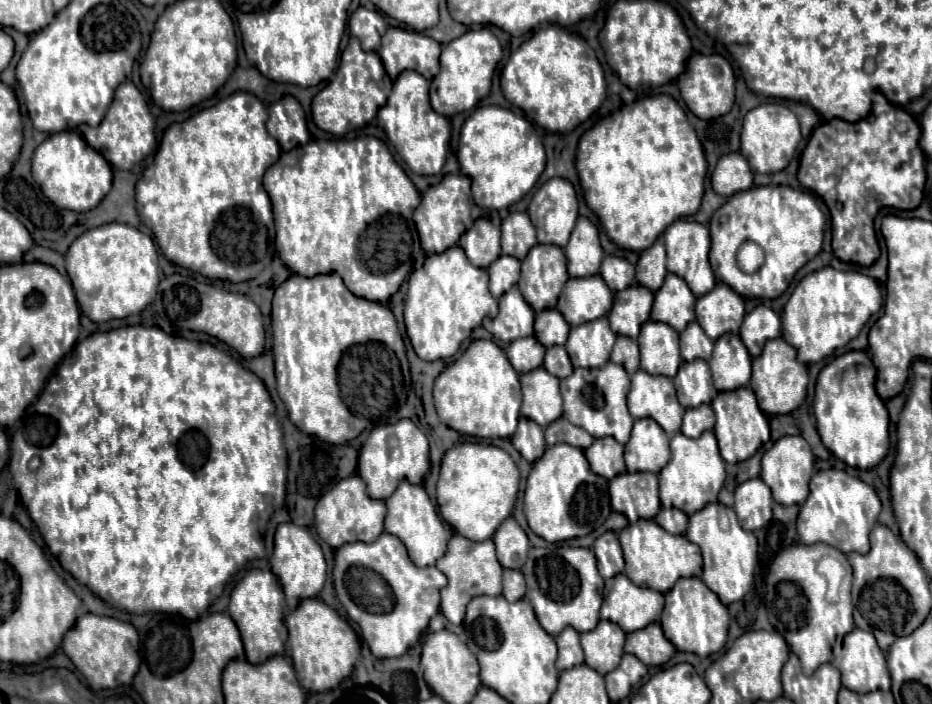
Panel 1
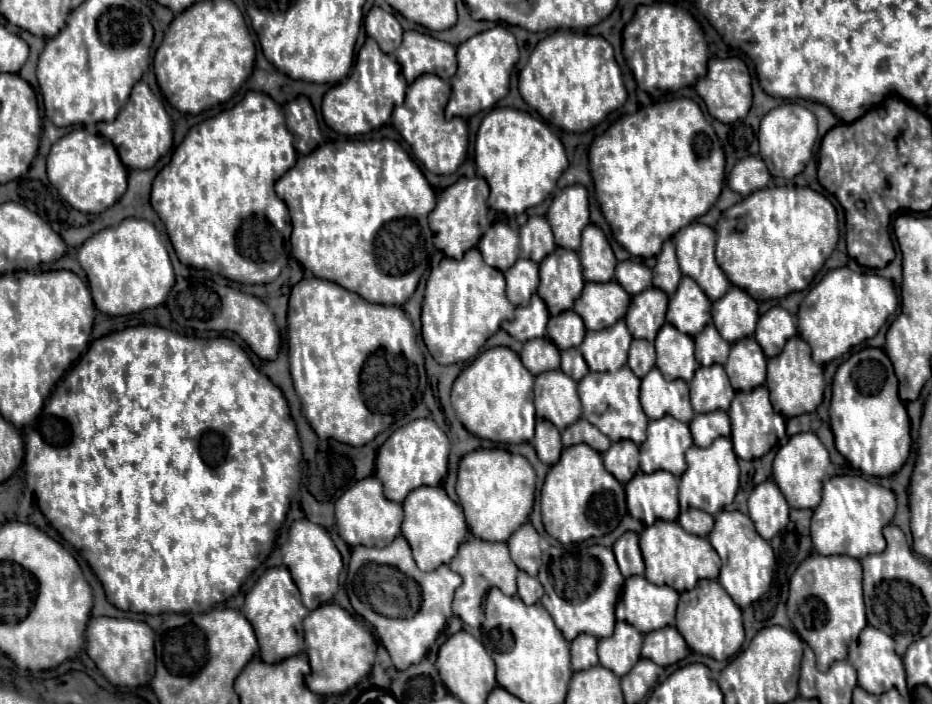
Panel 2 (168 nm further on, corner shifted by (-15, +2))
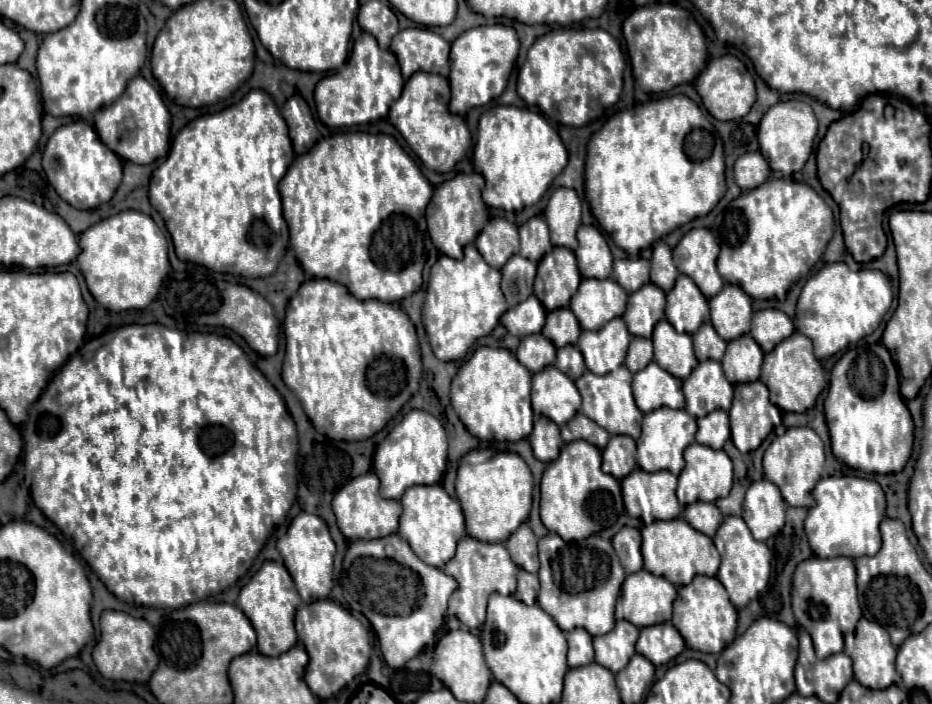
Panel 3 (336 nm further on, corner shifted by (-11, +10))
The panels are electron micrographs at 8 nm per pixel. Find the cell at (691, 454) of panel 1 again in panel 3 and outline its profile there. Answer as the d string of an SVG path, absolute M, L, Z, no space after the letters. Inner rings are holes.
M691 443L685 449L685 469L679 475L677 497L681 505L689 505L695 501L715 501L719 497L727 497L733 485L733 463L723 449L711 449L709 445Z

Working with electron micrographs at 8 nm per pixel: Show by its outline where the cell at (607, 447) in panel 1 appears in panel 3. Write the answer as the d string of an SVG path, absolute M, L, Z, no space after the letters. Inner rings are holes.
M627 435L611 437L607 449L603 449L601 453L603 453L603 471L617 479L627 477L635 467L635 441Z

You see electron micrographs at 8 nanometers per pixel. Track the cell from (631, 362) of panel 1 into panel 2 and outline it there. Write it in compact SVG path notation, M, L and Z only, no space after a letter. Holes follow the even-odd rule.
M633 339L627 365L637 377L645 377L655 367L655 347L653 347L653 343Z

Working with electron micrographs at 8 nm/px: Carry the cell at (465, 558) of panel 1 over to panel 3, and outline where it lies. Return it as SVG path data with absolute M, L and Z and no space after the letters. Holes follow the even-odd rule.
M463 537L459 539L457 553L455 557L445 565L445 573L455 577L459 587L451 595L448 602L448 616L455 616L461 623L469 627L481 627L485 621L485 607L487 607L487 597L491 593L501 593L501 595L513 595L515 593L515 575L517 575L517 565L511 561L507 549L503 543L485 543L475 537Z

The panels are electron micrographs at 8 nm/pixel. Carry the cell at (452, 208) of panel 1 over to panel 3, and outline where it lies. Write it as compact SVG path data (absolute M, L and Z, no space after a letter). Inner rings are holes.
M459 173L453 179L435 187L431 203L427 205L427 227L433 245L443 255L449 255L453 259L463 257L463 247L469 245L485 227L489 215L485 203L481 201L483 185L485 181L481 173Z

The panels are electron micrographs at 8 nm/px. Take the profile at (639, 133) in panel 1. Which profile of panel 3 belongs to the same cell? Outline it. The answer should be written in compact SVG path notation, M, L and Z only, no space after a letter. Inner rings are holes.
M687 95L661 97L657 101L636 103L631 109L616 112L607 119L605 125L597 133L591 135L591 139L587 143L587 161L585 161L585 195L587 195L587 201L591 205L595 219L599 221L601 229L613 239L613 243L617 247L625 249L627 253L635 255L635 253L639 253L639 249L651 247L657 239L671 233L679 225L689 223L695 217L707 215L717 205L717 201L723 197L723 193L725 193L725 161L723 161L723 153L719 149L719 137L717 137L711 121L699 109L699 105L695 101L691 101Z

